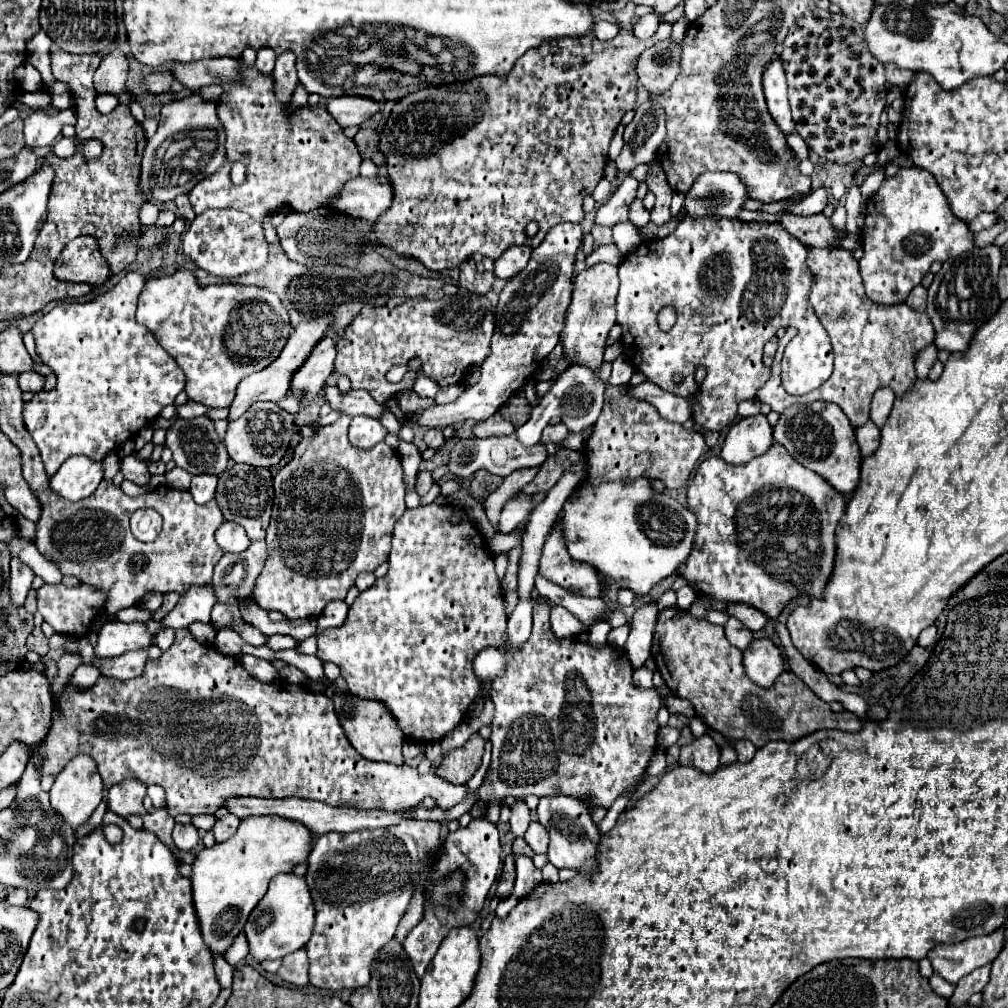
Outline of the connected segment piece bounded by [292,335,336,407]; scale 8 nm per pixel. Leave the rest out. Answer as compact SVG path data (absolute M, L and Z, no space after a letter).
M326 335L318 341L316 349L310 353L306 363L294 373L292 377L292 387L294 389L304 389L306 395L300 401L302 407L310 405L326 385L328 375L334 371L334 359L336 359L336 349L334 349L334 335Z

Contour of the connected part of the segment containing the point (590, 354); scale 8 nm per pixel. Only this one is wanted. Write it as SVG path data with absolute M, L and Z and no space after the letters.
M594 265L588 267L586 271L576 275L574 281L574 291L572 291L572 303L568 307L568 323L562 333L562 345L564 345L564 355L568 363L580 363L590 367L592 371L602 367L602 355L604 355L604 345L608 331L616 323L616 293L618 293L618 267L614 265Z

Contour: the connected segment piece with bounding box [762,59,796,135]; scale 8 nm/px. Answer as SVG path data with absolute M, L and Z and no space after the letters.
M778 59L766 67L762 83L764 83L764 95L766 95L766 103L772 119L786 135L796 133L792 115L790 115L790 105L788 105L788 85L786 85L782 63Z

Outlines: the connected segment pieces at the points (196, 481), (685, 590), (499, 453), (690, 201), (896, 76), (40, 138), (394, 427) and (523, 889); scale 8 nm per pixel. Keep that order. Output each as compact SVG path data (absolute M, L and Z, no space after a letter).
M196 475L192 477L192 485L190 485L190 493L194 497L194 501L198 505L208 503L210 499L214 499L214 491L216 491L216 475Z
M684 585L684 587L680 587L676 591L676 605L680 609L688 609L694 601L696 601L696 593L694 593L694 589L690 585Z
M516 431L510 435L492 435L492 437L468 437L468 439L460 439L454 443L454 447L450 449L448 455L448 473L452 473L458 479L470 477L472 473L476 473L478 469L486 469L492 475L500 475L506 477L516 469L522 467L534 467L534 465L542 465L548 457L548 451L544 445L534 445L534 447L524 447L518 437Z
M702 173L684 193L682 213L698 217L736 217L742 211L744 185L732 173Z
M886 63L886 79L892 83L892 85L904 85L904 83L910 83L914 73L912 71L904 71L904 69L898 69L894 63Z
M74 109L58 111L58 113L46 113L46 111L34 111L24 119L24 139L28 147L44 147L52 145L56 137L60 135L60 129L64 123L74 125L76 113Z
M386 412L380 419L382 425L388 430L388 432L396 435L396 437L398 437L398 447L400 447L400 436L399 436L399 432L401 430L401 428L403 427L402 425L400 425L401 423L398 421L398 419L396 418L396 416L391 413L391 412Z
M516 857L516 885L514 885L514 893L522 899L528 893L532 893L532 889L536 885L542 883L542 873L532 865L530 857Z

